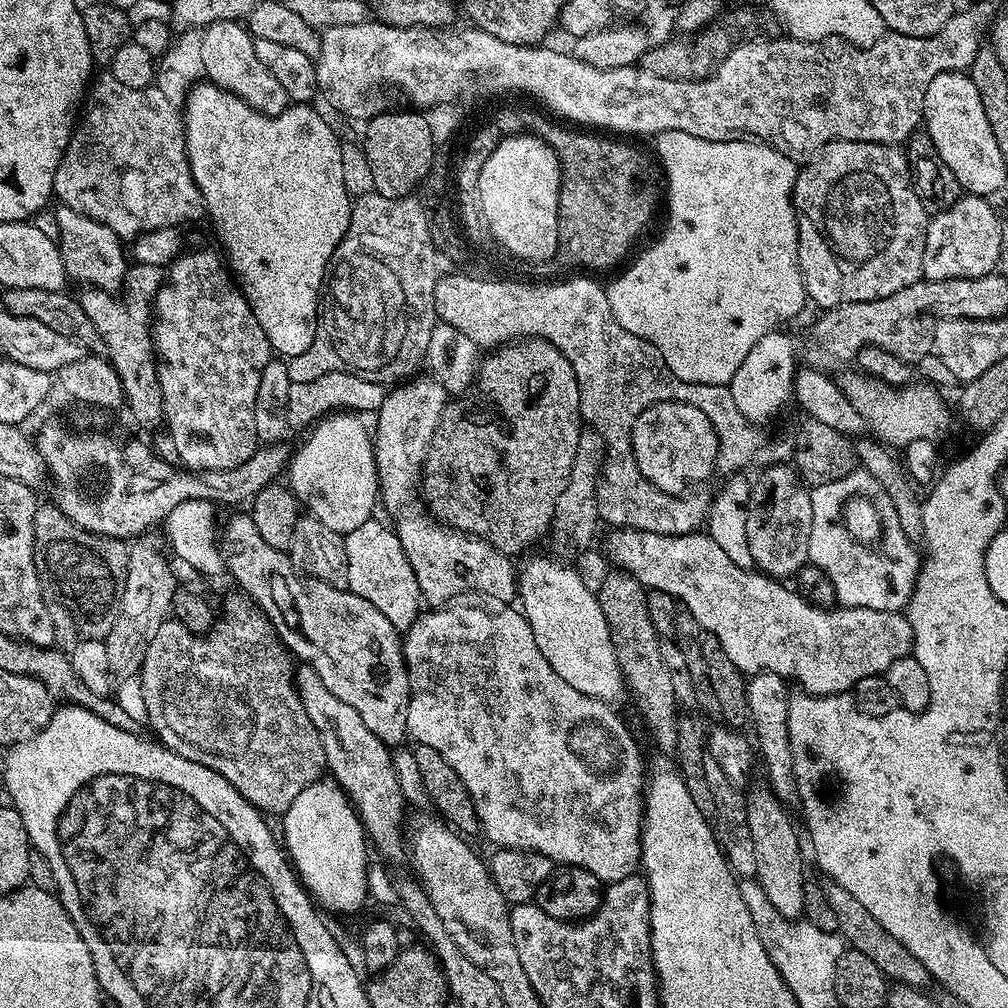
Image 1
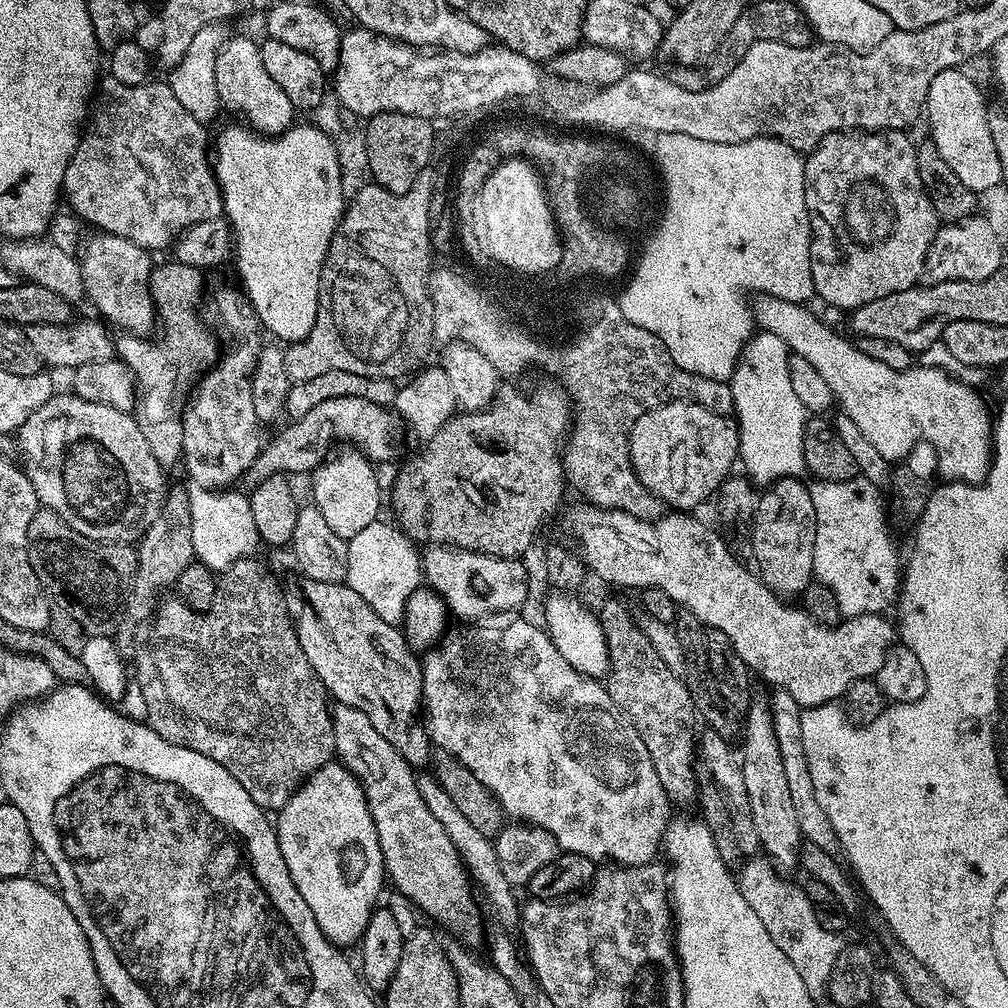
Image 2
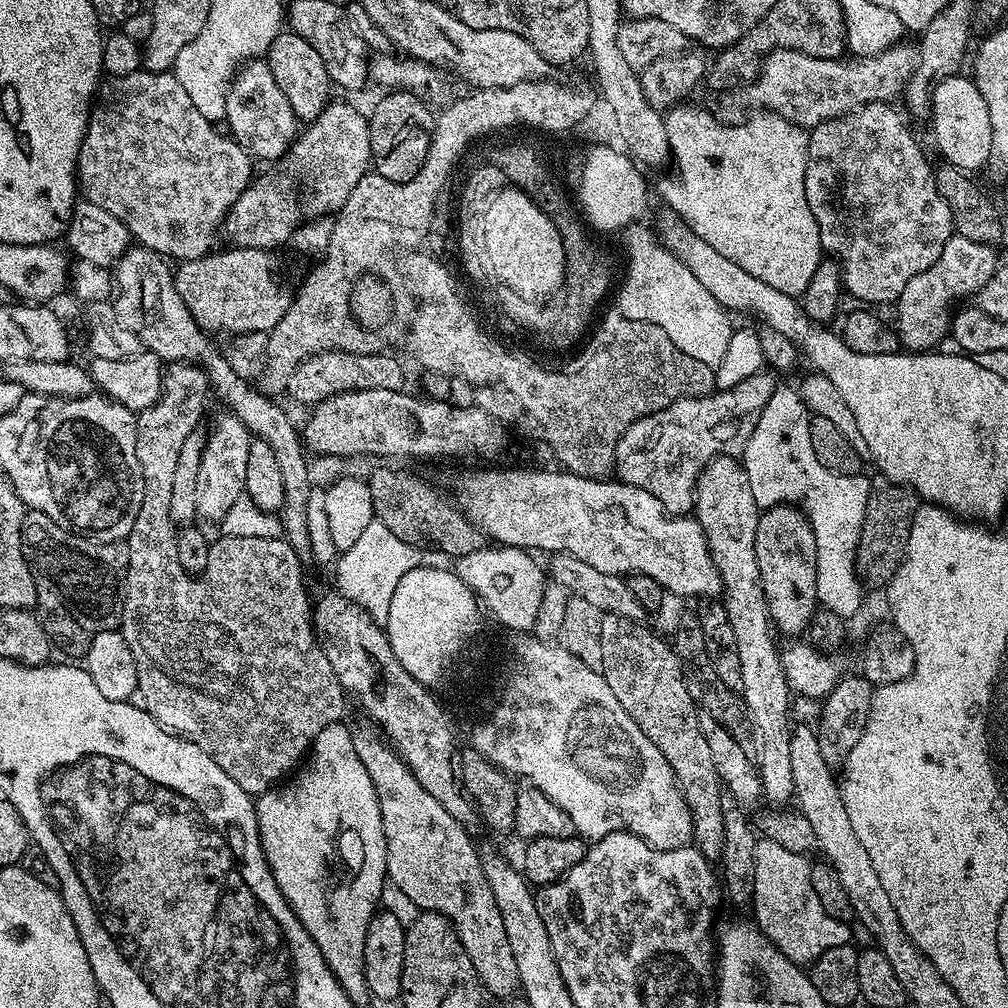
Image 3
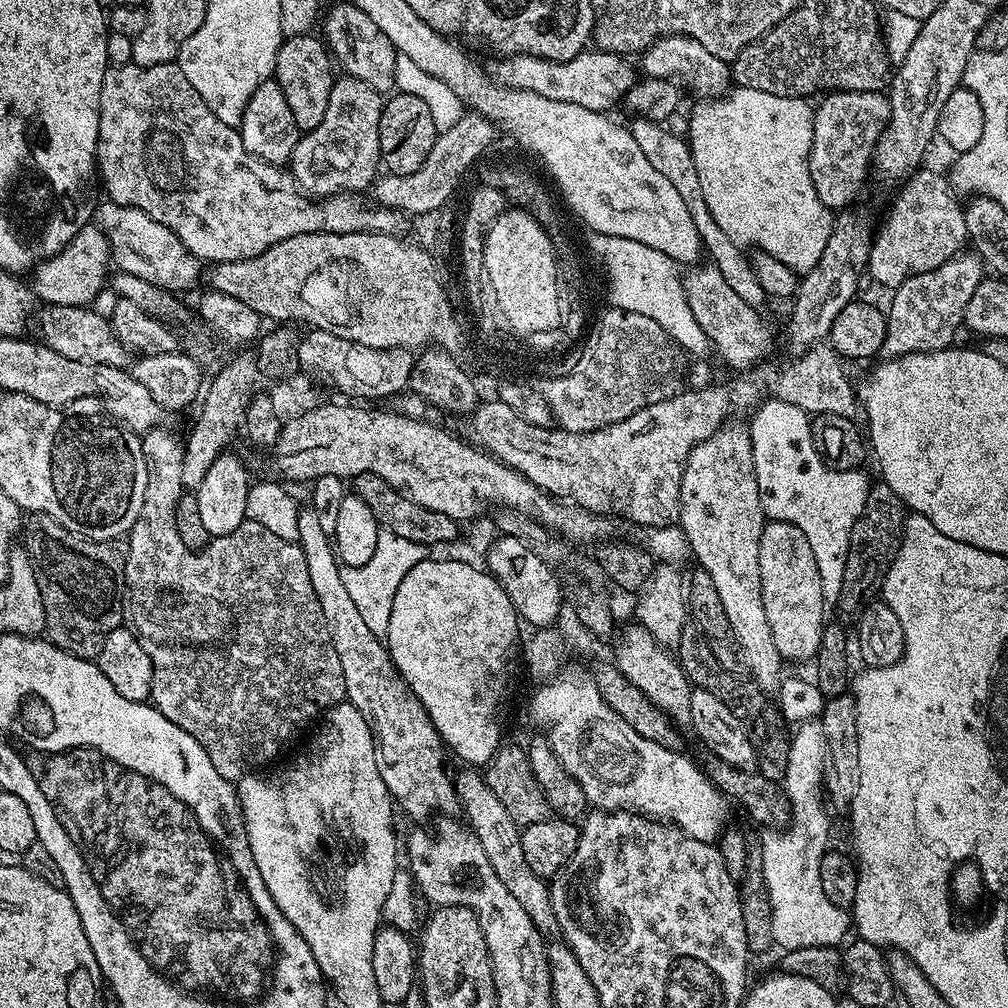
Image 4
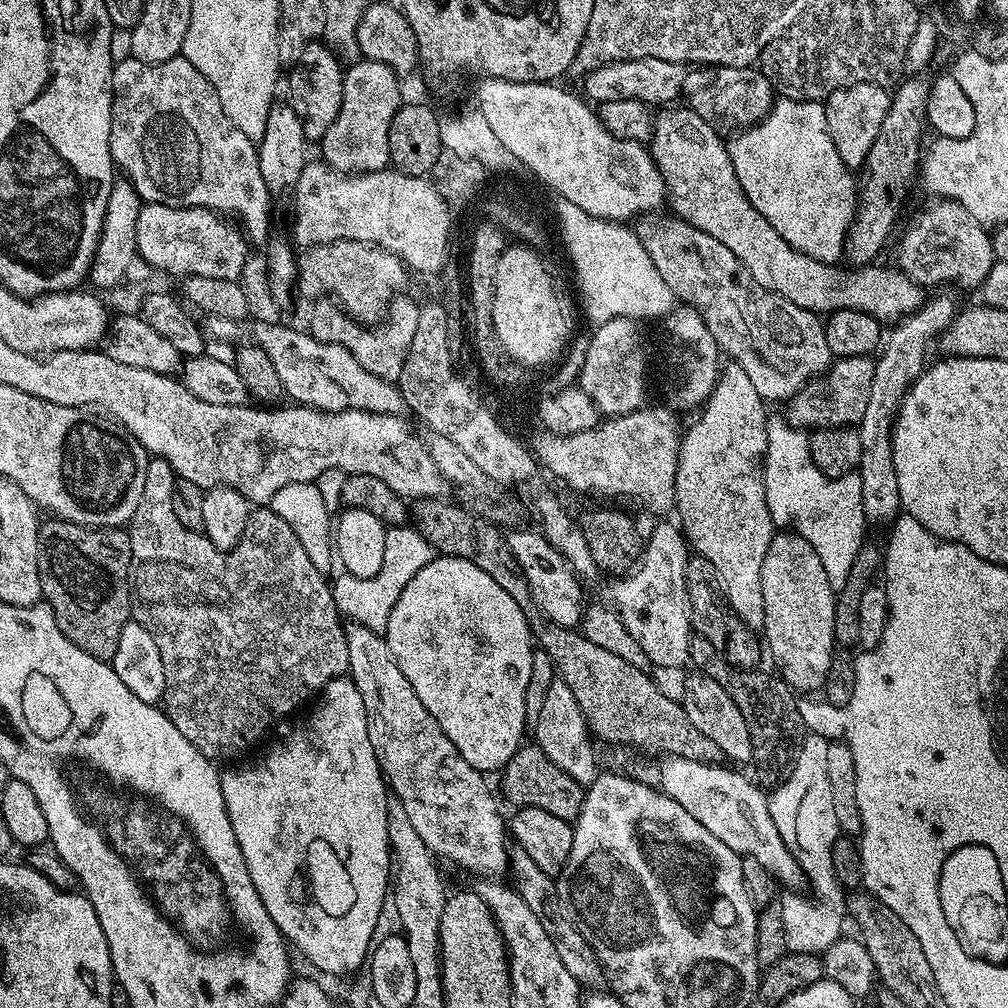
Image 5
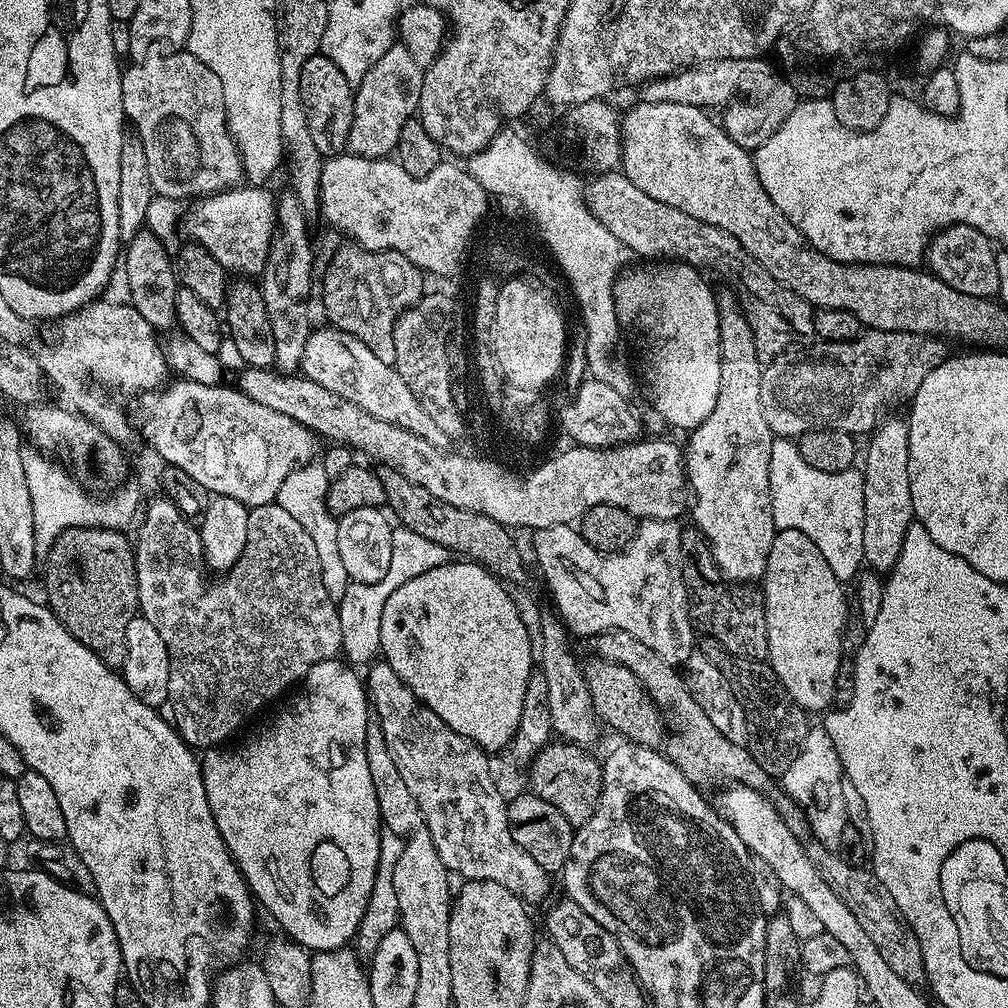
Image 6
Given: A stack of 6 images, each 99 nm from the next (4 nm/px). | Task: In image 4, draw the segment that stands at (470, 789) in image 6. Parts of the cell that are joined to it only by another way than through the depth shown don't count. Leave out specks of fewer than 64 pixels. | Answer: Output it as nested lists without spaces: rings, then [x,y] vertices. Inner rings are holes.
[[[311,506],[301,507],[298,514],[298,543],[306,558],[306,570],[310,570],[310,586],[318,594],[318,606],[326,618],[326,626],[332,635],[334,650],[338,650],[338,662],[342,662],[344,695],[361,714],[376,742],[377,764],[382,780],[393,801],[416,822],[434,812],[444,816],[459,809],[455,781],[448,776],[444,766],[446,750],[431,718],[412,695],[407,684],[392,665],[392,656],[381,637],[370,634],[362,614],[354,607],[346,586],[340,577],[341,563],[330,543],[330,537],[318,523],[318,514]]]

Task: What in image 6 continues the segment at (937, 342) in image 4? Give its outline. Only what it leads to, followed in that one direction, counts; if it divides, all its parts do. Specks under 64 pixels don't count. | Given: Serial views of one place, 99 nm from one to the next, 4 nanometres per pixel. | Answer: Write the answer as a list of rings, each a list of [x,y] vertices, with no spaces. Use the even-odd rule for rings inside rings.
[[[903,415],[881,419],[867,437],[868,449],[862,452],[864,474],[864,525],[862,550],[864,563],[877,574],[891,572],[906,530],[914,523],[910,502],[910,474],[908,473],[908,422]]]

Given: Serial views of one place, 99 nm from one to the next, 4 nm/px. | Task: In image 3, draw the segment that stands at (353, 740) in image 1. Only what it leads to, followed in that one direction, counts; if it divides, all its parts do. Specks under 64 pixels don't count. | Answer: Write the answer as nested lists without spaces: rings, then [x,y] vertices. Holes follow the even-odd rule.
[[[357,731],[354,750],[358,750],[362,766],[366,766],[366,774],[370,774],[378,794],[382,830],[386,834],[387,879],[391,887],[393,884],[410,903],[417,904],[417,909],[442,913],[462,942],[481,985],[496,996],[515,997],[518,970],[506,940],[502,914],[498,912],[490,882],[480,865],[481,851],[468,837],[469,829],[457,822],[450,810],[439,804],[426,791],[426,786],[414,778],[396,748],[376,736]]]

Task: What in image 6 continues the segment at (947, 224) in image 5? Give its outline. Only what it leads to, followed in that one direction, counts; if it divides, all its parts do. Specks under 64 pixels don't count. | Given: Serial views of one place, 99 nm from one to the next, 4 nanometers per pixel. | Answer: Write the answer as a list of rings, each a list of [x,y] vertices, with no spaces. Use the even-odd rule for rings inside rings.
[[[951,224],[931,237],[926,253],[926,264],[932,275],[962,294],[977,296],[983,300],[996,296],[998,290],[997,249],[986,234],[965,224]]]

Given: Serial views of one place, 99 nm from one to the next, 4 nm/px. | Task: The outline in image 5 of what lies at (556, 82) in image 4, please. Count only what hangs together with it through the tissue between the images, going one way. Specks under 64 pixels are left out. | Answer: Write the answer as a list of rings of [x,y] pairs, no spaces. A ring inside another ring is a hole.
[[[658,58],[619,60],[618,62],[603,64],[601,68],[596,68],[593,72],[587,73],[583,77],[585,92],[583,95],[597,105],[615,100],[637,100],[649,106],[657,106],[656,104],[668,106],[679,101],[676,99],[681,99],[688,73],[689,69],[685,65],[666,62]]]

